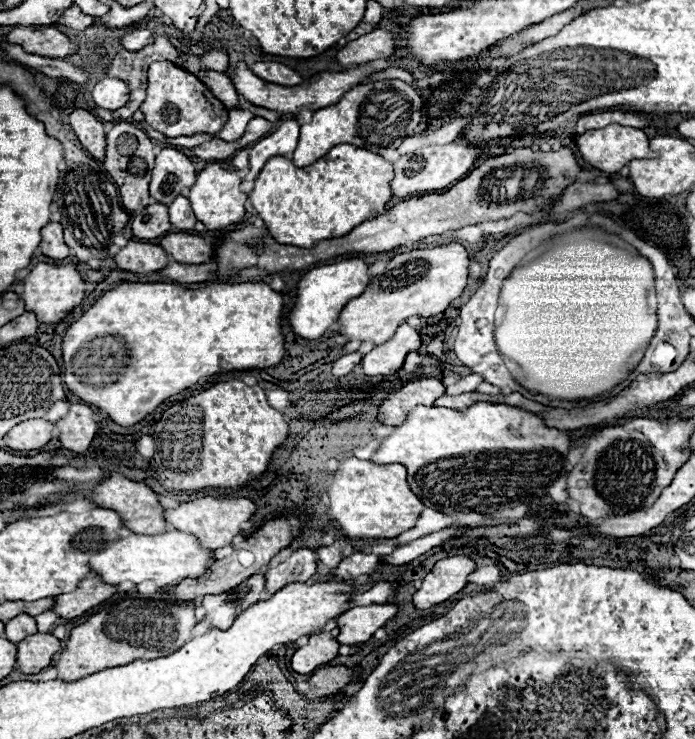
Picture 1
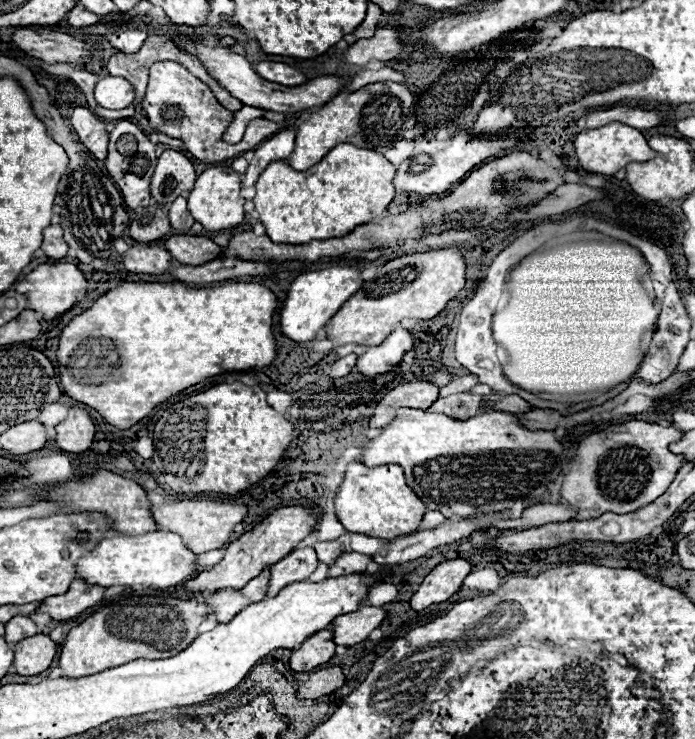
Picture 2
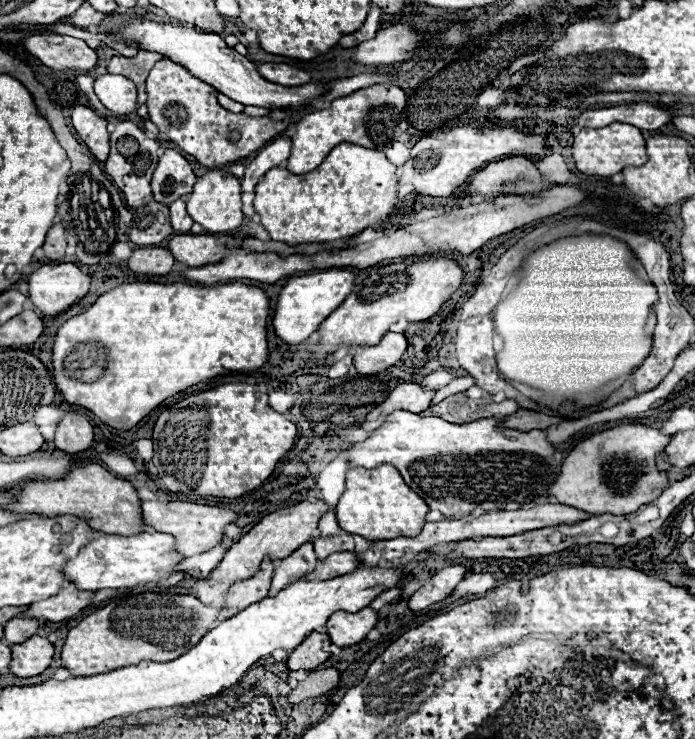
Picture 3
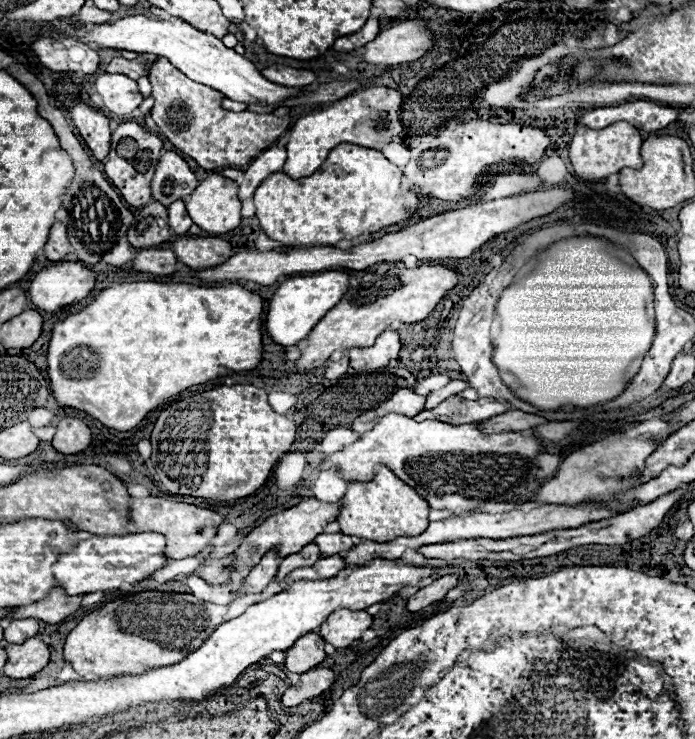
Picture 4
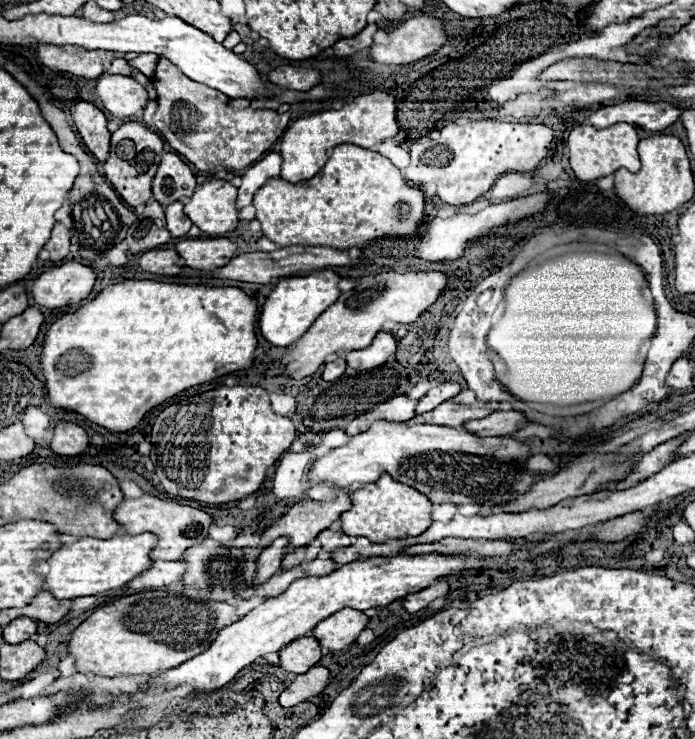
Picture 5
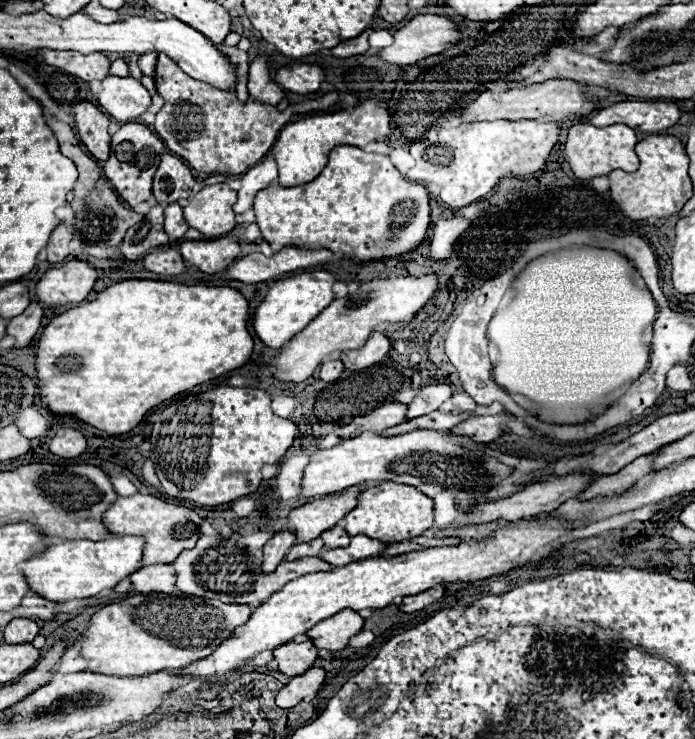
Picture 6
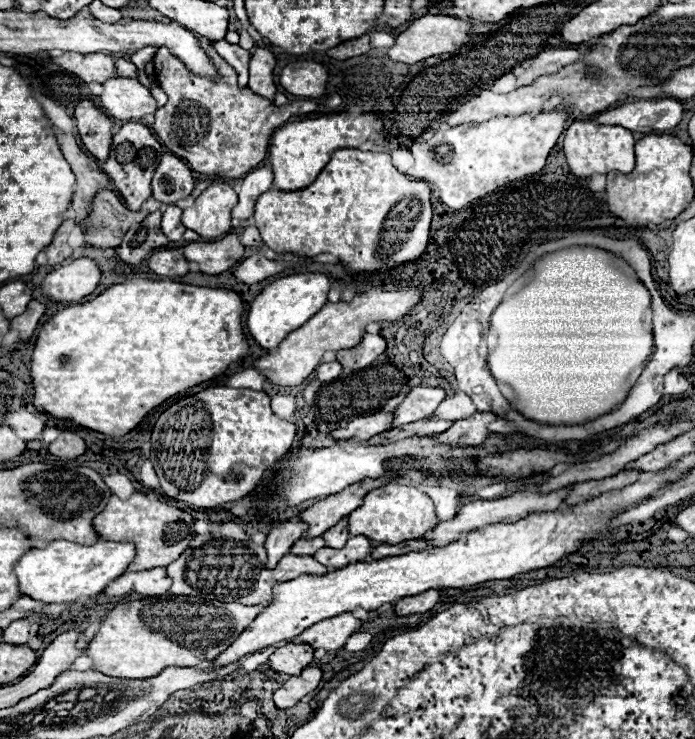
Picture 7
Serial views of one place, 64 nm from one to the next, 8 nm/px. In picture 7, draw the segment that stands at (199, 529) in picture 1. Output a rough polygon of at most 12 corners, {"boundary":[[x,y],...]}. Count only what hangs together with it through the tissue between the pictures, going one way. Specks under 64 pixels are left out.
{"boundary":[[142,492],[112,496],[94,518],[106,540],[130,540],[130,572],[168,566],[194,518]]}

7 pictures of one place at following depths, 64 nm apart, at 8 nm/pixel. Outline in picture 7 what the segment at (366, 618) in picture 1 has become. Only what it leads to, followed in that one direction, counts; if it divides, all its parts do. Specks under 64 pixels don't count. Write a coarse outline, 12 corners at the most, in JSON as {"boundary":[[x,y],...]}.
{"boundary":[[352,612],[304,630],[298,640],[328,652],[342,650],[362,620]]}

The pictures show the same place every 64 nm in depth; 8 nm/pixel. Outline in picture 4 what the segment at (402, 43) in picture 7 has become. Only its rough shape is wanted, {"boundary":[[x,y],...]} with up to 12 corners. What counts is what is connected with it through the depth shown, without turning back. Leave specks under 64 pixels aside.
{"boundary":[[422,20],[382,30],[362,48],[362,60],[398,66],[434,44]]}

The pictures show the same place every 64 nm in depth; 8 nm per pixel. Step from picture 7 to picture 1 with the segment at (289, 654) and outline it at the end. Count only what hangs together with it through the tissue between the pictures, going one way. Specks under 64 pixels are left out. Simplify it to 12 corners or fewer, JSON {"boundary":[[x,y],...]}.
{"boundary":[[338,628],[310,636],[292,656],[310,674],[338,656]]}

